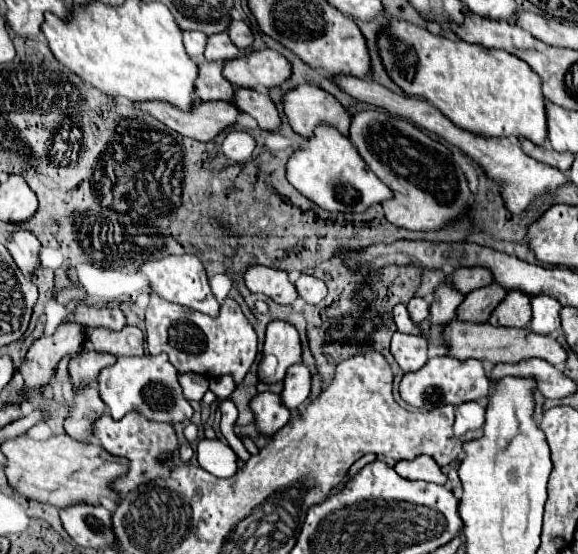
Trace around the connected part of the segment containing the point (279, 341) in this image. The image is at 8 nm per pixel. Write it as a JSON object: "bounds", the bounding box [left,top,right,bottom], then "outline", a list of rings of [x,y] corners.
{"bounds":[263,320,301,382],"outline":[[[281,320],[271,322],[267,326],[267,338],[265,338],[263,354],[273,354],[279,360],[277,372],[271,380],[281,382],[287,368],[291,364],[301,362],[301,340],[299,340],[297,328],[291,326],[289,322],[281,322]]]}

